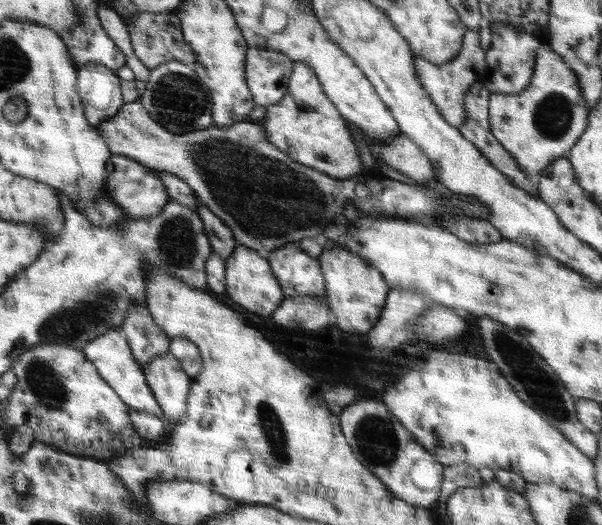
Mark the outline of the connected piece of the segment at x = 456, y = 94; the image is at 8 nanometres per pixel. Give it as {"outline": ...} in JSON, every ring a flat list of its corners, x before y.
{"outline":[[466,32,464,37,464,47,458,56,445,64,430,64,423,58,414,58,414,68,417,69,418,81,426,88,426,93,430,94,430,98,437,105,438,112,444,116,448,124,452,124,454,128,460,129,467,119,465,108,464,93,470,91,470,87,477,82,476,72,482,70,485,65,485,52,481,48,481,38,476,32]]}

